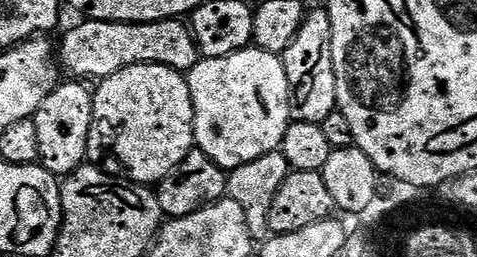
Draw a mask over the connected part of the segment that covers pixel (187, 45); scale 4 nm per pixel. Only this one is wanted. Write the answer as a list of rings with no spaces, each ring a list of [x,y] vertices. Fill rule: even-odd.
[[[182,18],[158,19],[152,23],[110,23],[109,21],[84,20],[83,24],[69,30],[57,55],[62,70],[75,79],[104,78],[103,63],[107,69],[118,69],[140,61],[150,61],[169,67],[172,71],[186,73],[199,62],[201,55],[197,44]]]

